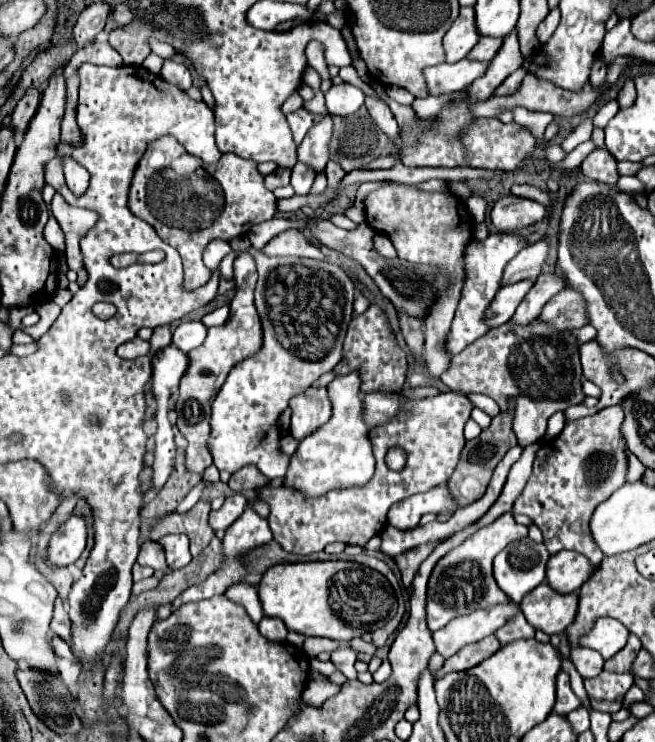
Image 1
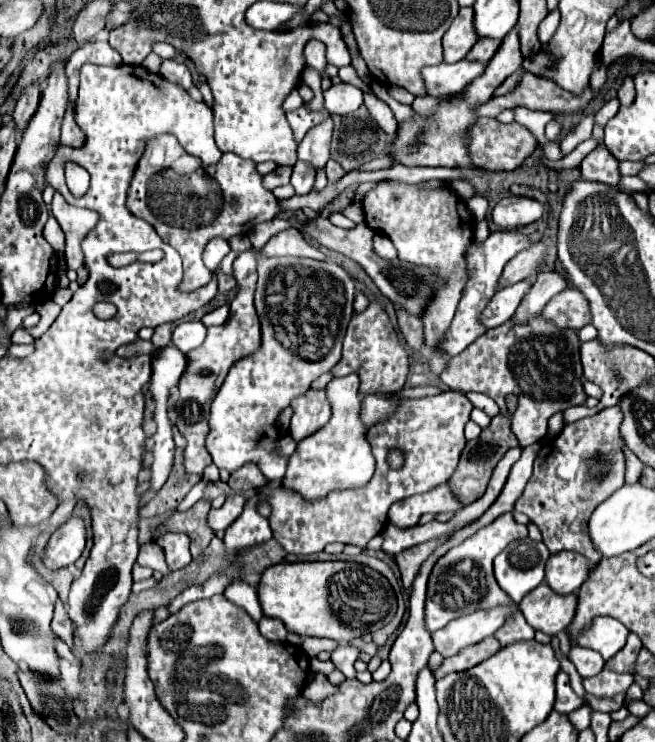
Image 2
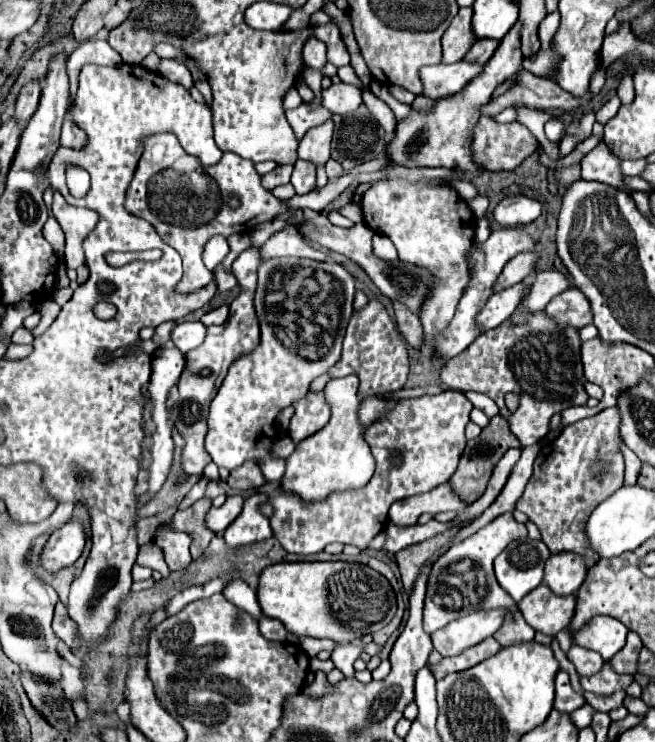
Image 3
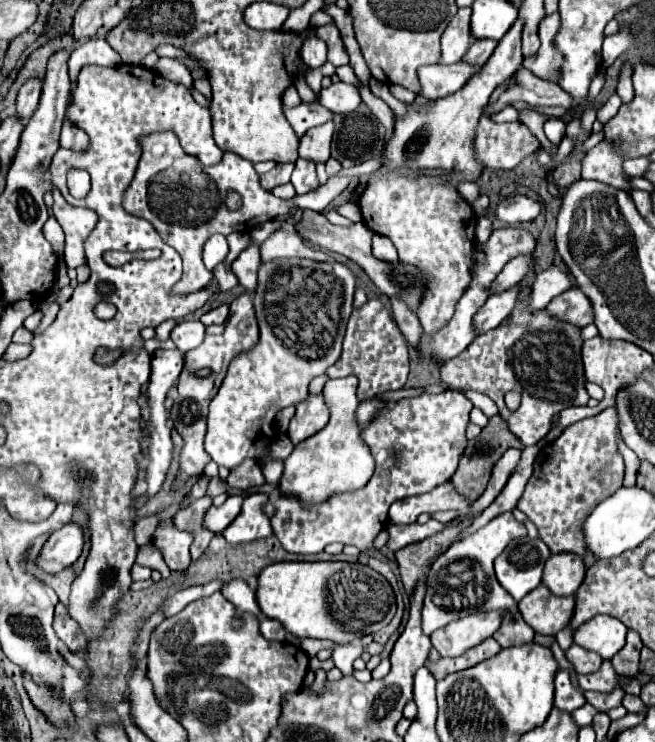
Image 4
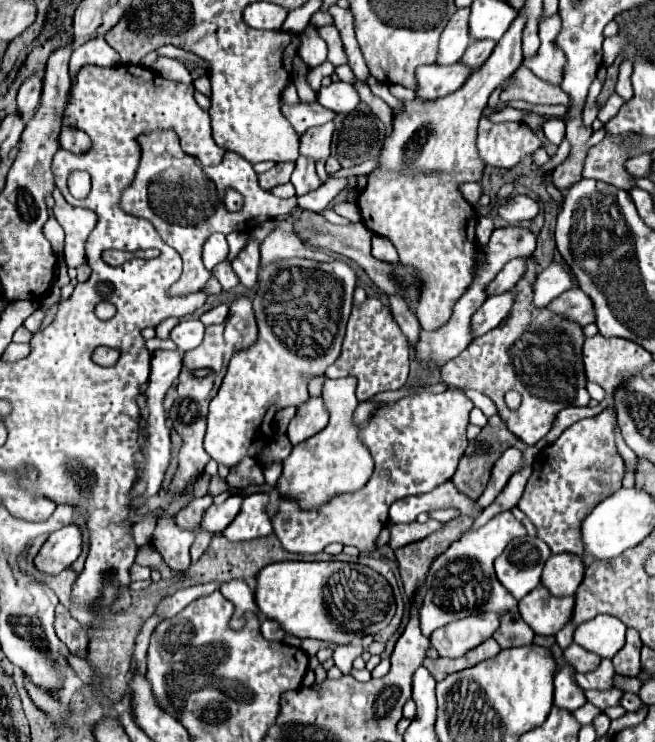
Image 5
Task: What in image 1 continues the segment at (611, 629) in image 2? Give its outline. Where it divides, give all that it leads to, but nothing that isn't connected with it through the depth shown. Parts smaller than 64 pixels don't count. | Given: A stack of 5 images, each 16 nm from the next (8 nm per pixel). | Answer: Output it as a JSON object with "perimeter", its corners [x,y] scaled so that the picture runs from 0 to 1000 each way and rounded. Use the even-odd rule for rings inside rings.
{"perimeter":[[[913,833],[907,844],[885,860],[885,871],[910,876],[922,889],[928,889],[956,871],[959,854],[962,852],[950,838],[937,833]]]}

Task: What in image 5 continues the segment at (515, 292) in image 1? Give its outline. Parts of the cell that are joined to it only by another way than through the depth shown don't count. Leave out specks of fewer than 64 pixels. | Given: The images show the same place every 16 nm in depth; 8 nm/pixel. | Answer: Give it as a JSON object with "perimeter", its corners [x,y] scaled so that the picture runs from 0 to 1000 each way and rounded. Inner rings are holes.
{"perimeter":[[[769,394],[760,399],[748,399],[730,418],[721,423],[721,453],[730,456],[745,445],[757,442],[782,418],[785,394]]]}

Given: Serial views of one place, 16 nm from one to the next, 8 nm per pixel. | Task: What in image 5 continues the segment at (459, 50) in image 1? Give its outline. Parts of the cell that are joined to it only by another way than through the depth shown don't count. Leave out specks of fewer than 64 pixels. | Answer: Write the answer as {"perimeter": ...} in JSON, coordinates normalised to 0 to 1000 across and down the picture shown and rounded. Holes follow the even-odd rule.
{"perimeter":[[[715,11],[696,13],[693,22],[684,27],[678,43],[672,46],[669,57],[669,86],[693,86],[705,78],[708,67],[715,65]]]}

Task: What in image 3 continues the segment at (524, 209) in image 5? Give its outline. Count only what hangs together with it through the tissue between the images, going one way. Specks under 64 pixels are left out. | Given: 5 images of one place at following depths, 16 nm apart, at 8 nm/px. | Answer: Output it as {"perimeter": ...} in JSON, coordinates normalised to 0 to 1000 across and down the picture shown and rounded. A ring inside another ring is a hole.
{"perimeter":[[[791,261],[782,267],[769,267],[757,278],[754,296],[782,307],[782,305],[794,305],[803,299],[815,299],[824,288],[827,288],[827,275],[821,270],[812,270],[806,264]]]}

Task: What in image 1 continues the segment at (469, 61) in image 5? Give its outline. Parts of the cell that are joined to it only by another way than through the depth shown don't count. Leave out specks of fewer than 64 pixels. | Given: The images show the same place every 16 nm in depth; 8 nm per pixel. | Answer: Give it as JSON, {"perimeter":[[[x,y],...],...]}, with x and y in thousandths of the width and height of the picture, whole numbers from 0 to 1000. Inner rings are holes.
{"perimeter":[[[739,49],[730,54],[727,65],[721,65],[721,70],[715,70],[715,78],[733,81],[733,84],[748,84],[757,75],[757,70],[763,67],[763,62],[766,62],[766,51]]]}

